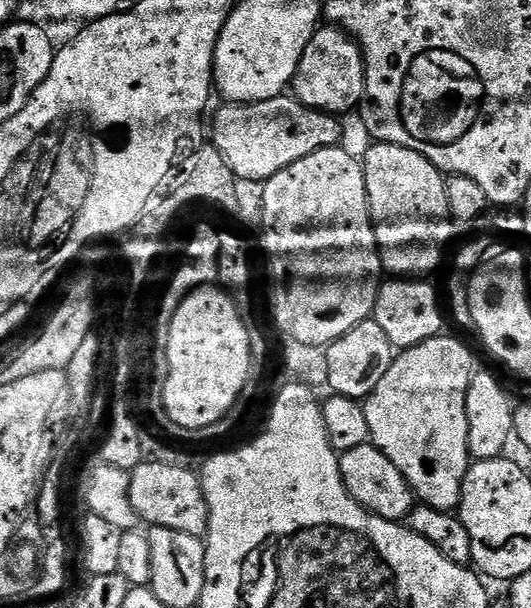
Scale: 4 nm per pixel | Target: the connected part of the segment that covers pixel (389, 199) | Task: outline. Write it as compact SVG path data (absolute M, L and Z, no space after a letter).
M381 142L371 145L361 162L382 267L394 278L425 277L441 262L442 247L450 240L446 176L416 150Z

